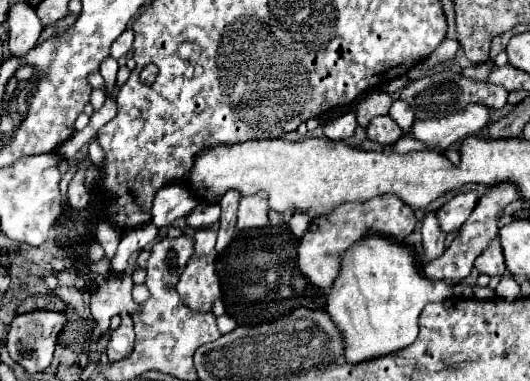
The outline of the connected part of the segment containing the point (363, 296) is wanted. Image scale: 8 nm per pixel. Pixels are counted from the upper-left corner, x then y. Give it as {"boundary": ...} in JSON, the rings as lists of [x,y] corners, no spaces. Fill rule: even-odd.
{"boundary":[[[369,236],[345,252],[341,272],[327,298],[327,312],[345,336],[347,362],[359,364],[413,344],[419,334],[417,318],[421,310],[429,302],[447,298],[453,298],[453,286],[429,282],[415,266],[411,248],[385,236]]]}

